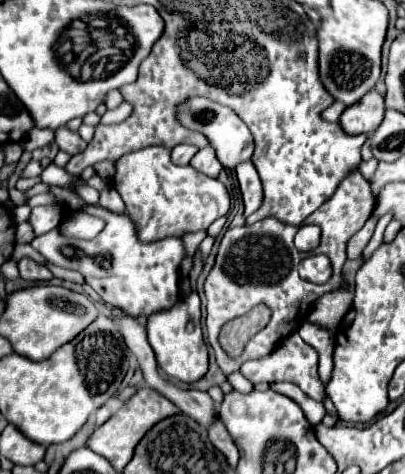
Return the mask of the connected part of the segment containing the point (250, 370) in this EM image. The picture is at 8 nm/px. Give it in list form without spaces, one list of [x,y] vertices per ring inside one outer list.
[[[298,332],[290,334],[290,338],[286,338],[274,352],[270,352],[266,358],[260,358],[260,360],[250,360],[250,362],[244,362],[240,372],[252,382],[292,382],[296,386],[302,388],[302,392],[306,392],[310,398],[322,402],[324,398],[324,386],[318,378],[318,352],[306,344]]]

